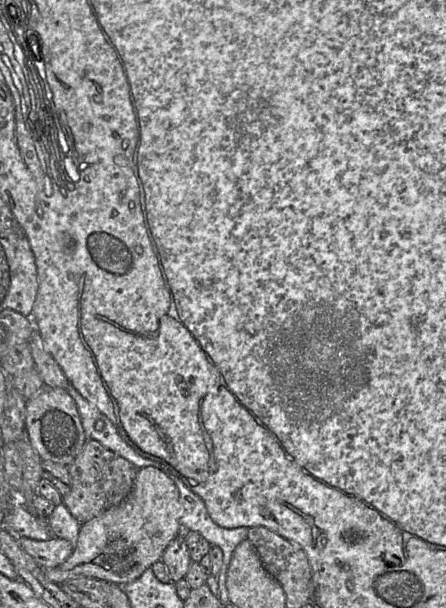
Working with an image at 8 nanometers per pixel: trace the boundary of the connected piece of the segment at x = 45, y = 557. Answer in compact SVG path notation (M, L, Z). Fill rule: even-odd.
M16 536L21 549L35 561L38 567L49 569L62 564L72 553L73 546L65 539L50 537L46 541Z

